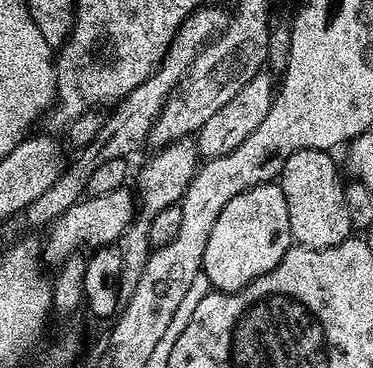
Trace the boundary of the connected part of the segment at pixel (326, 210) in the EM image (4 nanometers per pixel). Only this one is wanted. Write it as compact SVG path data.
M300 149L294 151L280 176L284 201L288 201L288 225L291 240L299 247L328 249L351 238L352 228L348 221L348 205L344 205L344 179L338 176L335 156L329 151Z

